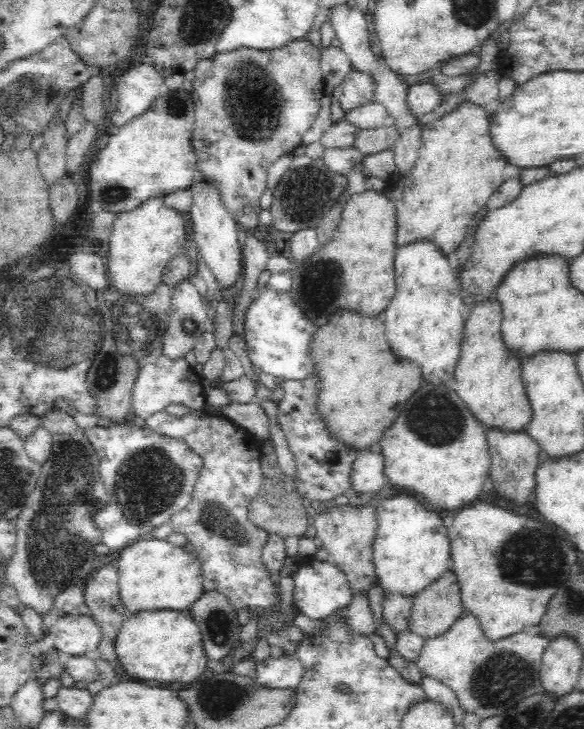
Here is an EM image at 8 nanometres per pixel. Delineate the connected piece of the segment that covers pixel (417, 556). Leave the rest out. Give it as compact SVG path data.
M399 493L374 508L377 530L371 555L377 587L383 598L414 598L449 570L448 532L436 512L426 510L415 498Z

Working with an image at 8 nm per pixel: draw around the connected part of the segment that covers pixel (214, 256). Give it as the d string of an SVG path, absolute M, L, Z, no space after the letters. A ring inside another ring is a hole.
M198 180L191 187L193 203L190 210L190 218L193 222L193 237L199 248L199 256L202 256L205 260L208 268L214 274L216 278L217 292L221 290L232 290L238 280L242 278L244 274L244 264L242 264L242 242L240 242L240 236L238 236L238 230L240 226L228 215L228 212L222 208L218 202L217 194L205 184ZM203 186L201 191L198 191L198 187Z

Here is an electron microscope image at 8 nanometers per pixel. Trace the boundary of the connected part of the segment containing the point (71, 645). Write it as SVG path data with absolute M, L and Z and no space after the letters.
M79 612L47 619L44 631L54 636L54 650L70 656L97 654L103 645L103 634L95 620Z

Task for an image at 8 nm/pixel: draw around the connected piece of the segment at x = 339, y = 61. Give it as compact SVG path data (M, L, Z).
M329 45L319 51L325 92L331 95L334 88L341 85L346 75L351 72L351 59L341 46Z

